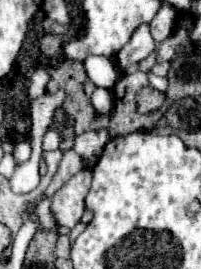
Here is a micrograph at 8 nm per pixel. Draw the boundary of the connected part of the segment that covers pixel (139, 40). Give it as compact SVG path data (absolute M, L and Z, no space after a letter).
M142 24L138 26L138 30L134 30L130 42L118 52L118 64L122 68L130 68L136 66L140 60L144 60L148 54L152 54L156 48L154 38L150 36L150 26Z

